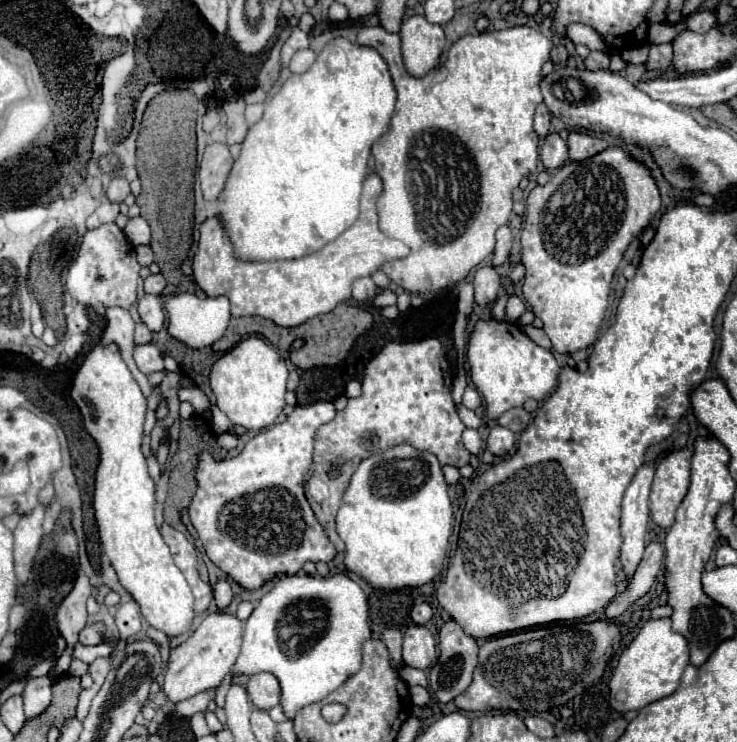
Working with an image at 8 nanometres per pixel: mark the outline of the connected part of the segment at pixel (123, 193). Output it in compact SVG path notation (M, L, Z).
M115 177L107 189L107 197L109 201L115 201L115 203L123 203L123 199L129 195L129 183L125 177Z

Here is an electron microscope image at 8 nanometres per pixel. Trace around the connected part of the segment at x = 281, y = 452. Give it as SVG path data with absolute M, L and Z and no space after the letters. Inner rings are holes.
M329 401L297 405L295 411L283 423L271 425L251 437L237 457L215 461L209 453L199 455L199 487L189 505L189 519L199 533L207 557L243 589L259 589L277 573L297 573L305 561L331 561L335 557L337 551L333 543L327 539L323 527L315 519L303 495L303 477L309 471L313 457L313 435L321 425L329 423L333 417L335 407Z

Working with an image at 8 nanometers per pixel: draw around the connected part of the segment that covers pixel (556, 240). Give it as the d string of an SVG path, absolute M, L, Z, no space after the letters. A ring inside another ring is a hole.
M609 147L591 159L583 159L581 165L577 165L577 161L569 161L553 173L547 185L537 185L531 189L521 229L521 263L527 269L523 295L533 307L535 317L545 323L543 329L555 351L575 353L595 343L599 325L607 311L613 273L619 267L629 243L637 239L659 209L661 197L649 169L633 161L619 147Z

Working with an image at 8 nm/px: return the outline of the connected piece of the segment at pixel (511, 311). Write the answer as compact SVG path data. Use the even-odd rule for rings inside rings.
M511 295L509 301L507 301L507 307L505 307L505 317L509 323L517 323L517 319L525 313L525 303L517 297L517 295Z

